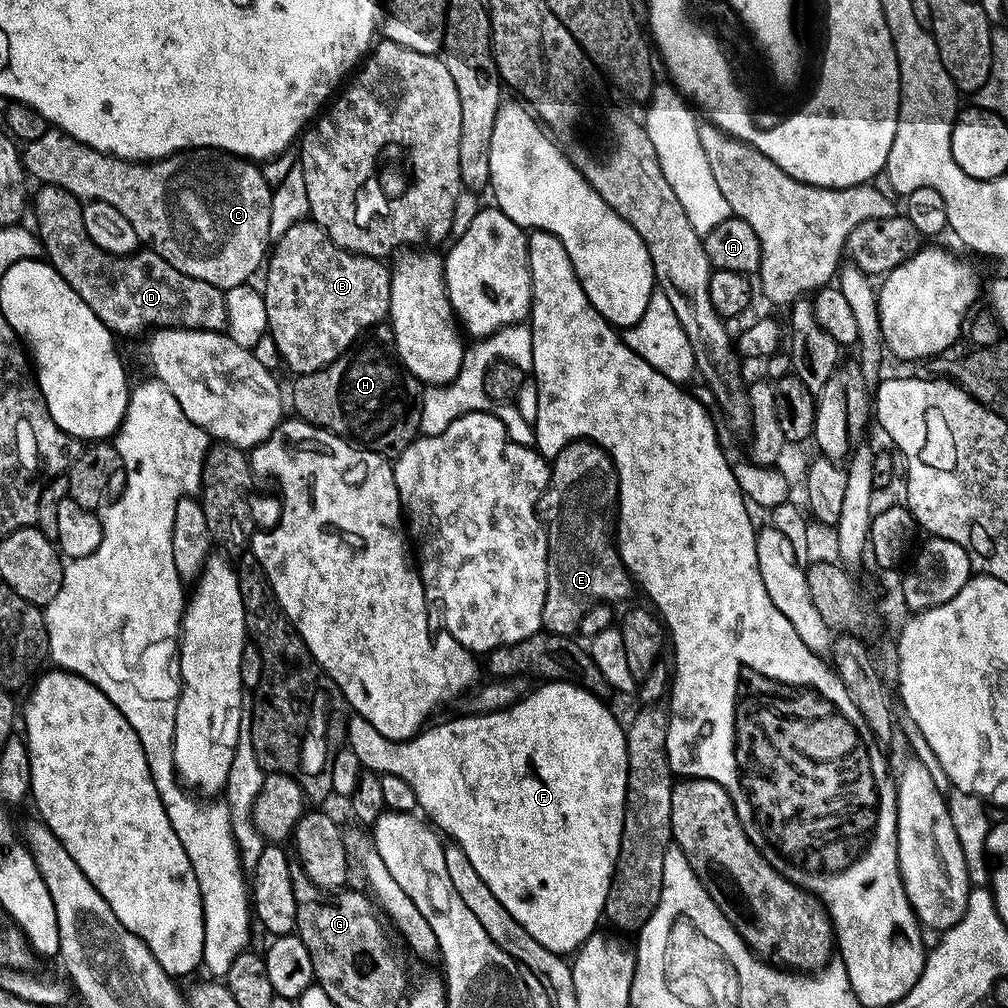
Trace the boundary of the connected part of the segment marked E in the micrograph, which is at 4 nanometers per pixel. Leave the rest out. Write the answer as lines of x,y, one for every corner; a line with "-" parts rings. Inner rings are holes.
574,440
551,457
548,488
541,497
547,534
547,588
542,625
549,632
572,636
582,614
596,604
624,600
634,592
634,581
622,562
614,539
620,484
608,451
591,440

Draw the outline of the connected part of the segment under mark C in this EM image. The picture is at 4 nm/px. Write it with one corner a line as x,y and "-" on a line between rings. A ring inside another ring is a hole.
49,130
46,134
42,134
42,138
38,138
26,145
22,152
22,159
24,171
33,181
36,179
36,182
40,184
58,186
62,190
74,194
76,199
81,202
97,200
98,202
109,203
110,206
114,206
114,210
118,210
118,214
122,214
122,218
130,221
130,226
134,226
134,234
138,234
140,243
145,249
159,254
166,262
170,262
170,266
174,266
174,270
178,270
190,278
198,278
202,282
210,282
215,288
227,290
239,284
249,283
252,280
251,276
256,271
258,271
257,273
261,271
262,265
269,255
270,241
273,239
270,234
270,202
272,201
273,185
271,183
268,184
263,170
260,169
263,167
259,163
246,160
242,156
233,156
230,152
217,152
211,148
190,148
187,152
176,152
172,156
167,156
165,160
154,160
151,162
119,160
116,156
107,156
104,152
99,152
82,142
78,142
75,138
67,136
62,131

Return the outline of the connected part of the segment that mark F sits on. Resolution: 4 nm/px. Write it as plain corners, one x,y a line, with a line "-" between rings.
553,680
536,687
516,703
511,704
509,708
501,708
499,712
460,714
457,720
444,720
433,728
425,727
409,741
386,738
378,734
378,730
374,730
374,726
370,726
366,718
352,714
346,720
346,746
358,758
361,769
380,776
397,776
412,787
419,811
445,837
448,835
449,841
455,842
462,850
466,850
466,858
470,858
474,870
478,870
478,878
482,878
482,882
490,886
494,898
498,898
498,902
502,902
502,906
506,906
506,910
510,910
510,914
518,918
518,922
526,930
526,934
534,938
534,942
542,942
546,950
572,954
583,946
593,932
597,931
599,924
596,923
599,920
601,922
604,916
607,892
610,890
612,875
615,873
623,830
624,800
627,798
627,738
625,729
616,721
615,714
604,705
605,701
595,696
593,692
588,692
570,680

